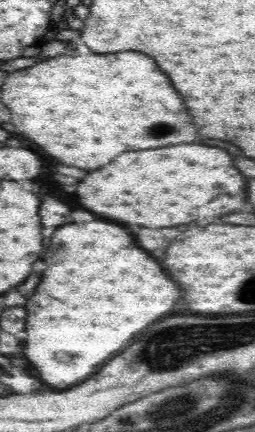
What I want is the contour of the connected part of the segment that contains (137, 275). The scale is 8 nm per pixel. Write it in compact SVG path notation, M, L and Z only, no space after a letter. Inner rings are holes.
M102 220L68 224L68 226L60 226L50 240L52 242L48 242L46 246L48 268L42 272L42 280L36 294L32 294L32 298L28 298L26 304L28 338L26 338L24 356L34 364L34 368L40 372L40 378L44 382L52 388L64 390L76 385L76 382L86 380L86 376L90 376L102 362L110 358L108 354L116 354L124 350L134 340L134 336L140 334L148 324L166 318L172 312L172 306L178 304L180 288L148 256L136 252L120 254L120 250L130 244L130 236L126 234L124 228L116 224L108 224ZM138 266L144 266L150 272L120 272L120 270L140 270ZM58 354L62 356L70 354L70 360L68 362L60 360Z

